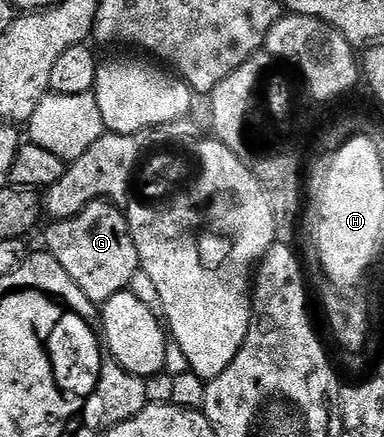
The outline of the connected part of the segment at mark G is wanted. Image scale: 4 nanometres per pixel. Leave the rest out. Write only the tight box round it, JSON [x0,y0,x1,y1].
[47,202,141,306]

